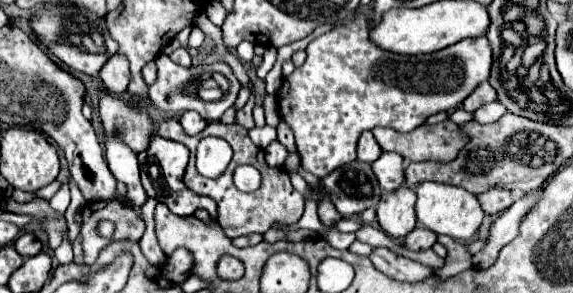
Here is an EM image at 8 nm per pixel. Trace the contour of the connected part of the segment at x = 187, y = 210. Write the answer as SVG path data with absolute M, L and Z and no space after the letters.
M153 134L151 140L149 140L147 150L139 152L137 158L139 158L139 168L141 168L141 184L151 198L155 198L157 202L167 204L169 210L175 212L177 216L189 216L197 208L205 208L214 219L217 218L215 202L207 200L203 196L193 196L193 192L189 192L183 184L183 172L185 172L187 162L189 162L189 152L183 144L177 144L177 142L171 142L167 138L161 138L159 134Z

